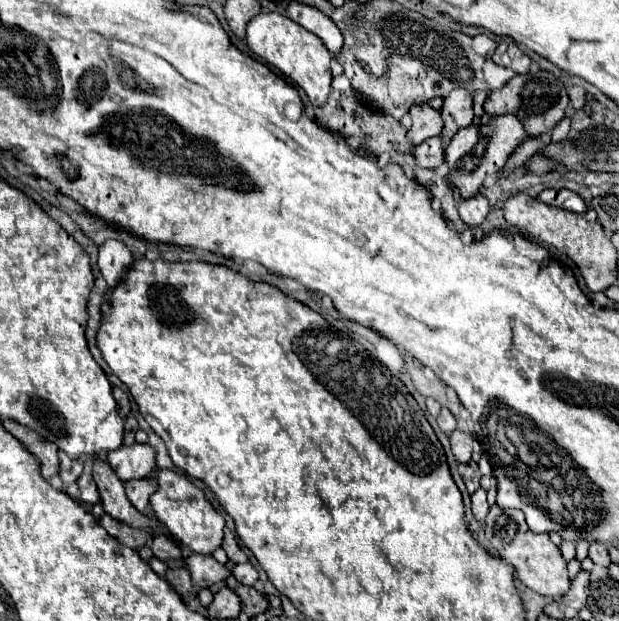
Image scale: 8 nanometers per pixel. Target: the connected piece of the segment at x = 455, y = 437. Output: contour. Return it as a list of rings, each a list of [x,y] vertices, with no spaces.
[[[454,431],[450,435],[450,443],[452,443],[452,453],[454,453],[456,461],[468,463],[470,455],[472,455],[472,437],[464,431]]]

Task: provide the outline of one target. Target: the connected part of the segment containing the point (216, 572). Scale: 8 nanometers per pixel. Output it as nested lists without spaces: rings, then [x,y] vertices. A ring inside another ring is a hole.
[[[192,553],[186,557],[186,567],[192,575],[192,583],[196,589],[202,587],[210,587],[214,583],[224,581],[230,573],[230,569],[226,569],[226,565],[218,563],[212,555],[200,555],[200,553]]]

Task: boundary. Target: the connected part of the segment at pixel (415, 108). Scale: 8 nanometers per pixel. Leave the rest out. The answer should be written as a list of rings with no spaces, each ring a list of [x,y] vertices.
[[[418,103],[410,107],[410,117],[412,117],[412,127],[408,131],[408,139],[412,145],[420,145],[428,137],[440,135],[442,131],[442,115],[440,111],[432,109],[428,103]]]

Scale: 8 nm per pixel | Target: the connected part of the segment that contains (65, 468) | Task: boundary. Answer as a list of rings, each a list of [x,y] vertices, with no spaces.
[[[60,451],[60,477],[64,481],[64,489],[70,483],[76,483],[80,473],[82,473],[82,461],[68,459],[68,455],[64,455],[64,451]]]

